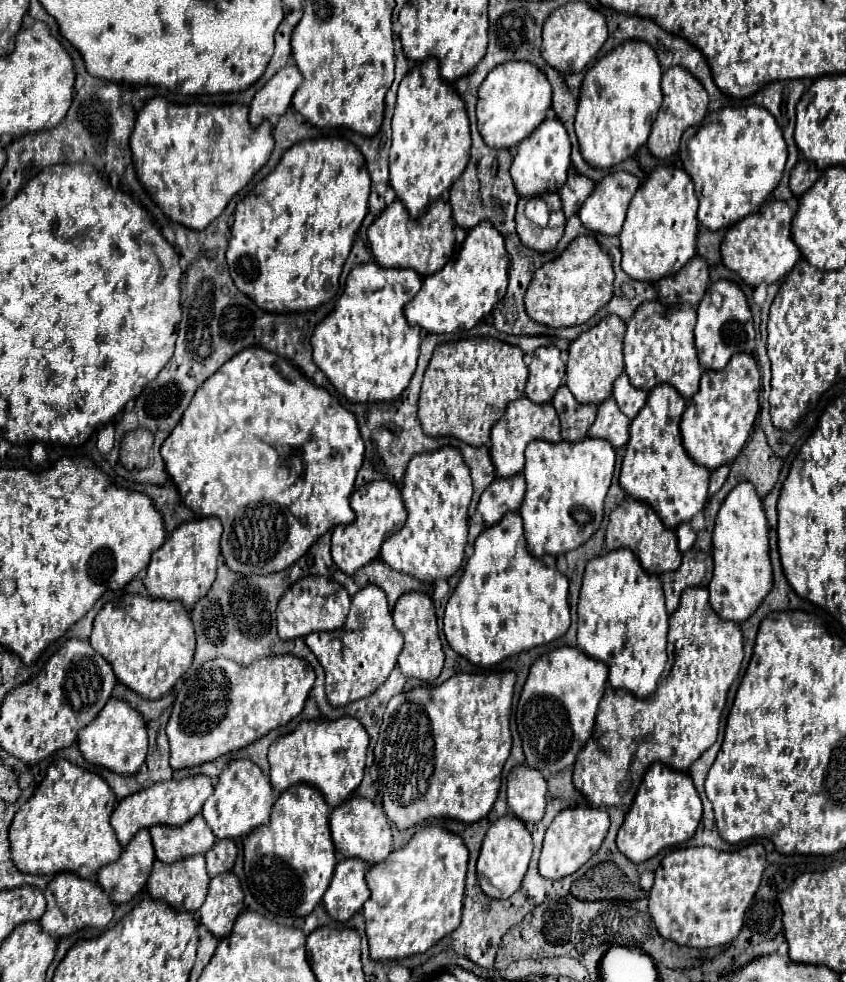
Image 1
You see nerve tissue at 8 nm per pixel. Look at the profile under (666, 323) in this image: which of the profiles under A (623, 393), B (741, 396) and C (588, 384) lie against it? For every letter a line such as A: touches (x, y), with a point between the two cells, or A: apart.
A: touches (632, 383)
B: touches (698, 387)
C: touches (622, 347)

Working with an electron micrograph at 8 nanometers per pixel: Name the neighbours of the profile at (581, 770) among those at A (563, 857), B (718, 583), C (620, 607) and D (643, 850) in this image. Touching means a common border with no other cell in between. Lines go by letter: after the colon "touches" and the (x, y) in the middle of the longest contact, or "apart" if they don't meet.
A: touches (597, 807)
B: touches (716, 612)
C: touches (632, 693)
D: touches (647, 770)

